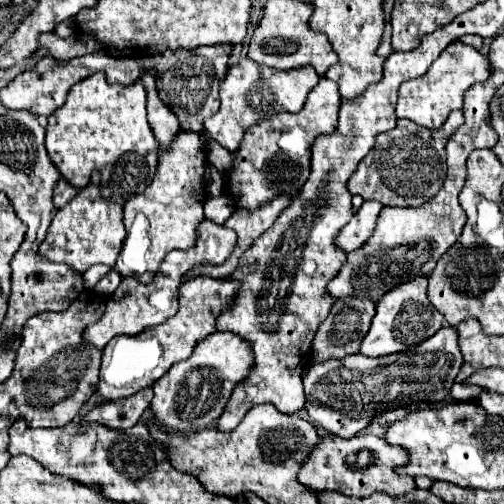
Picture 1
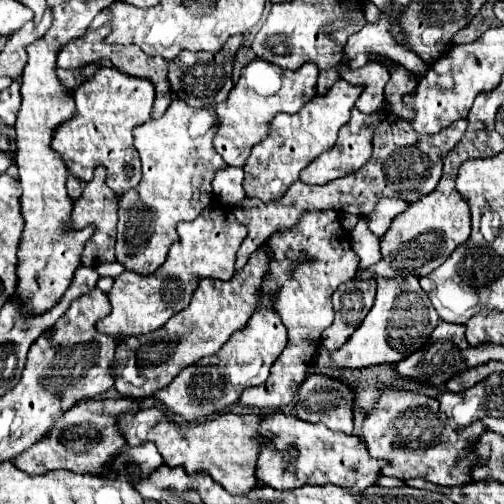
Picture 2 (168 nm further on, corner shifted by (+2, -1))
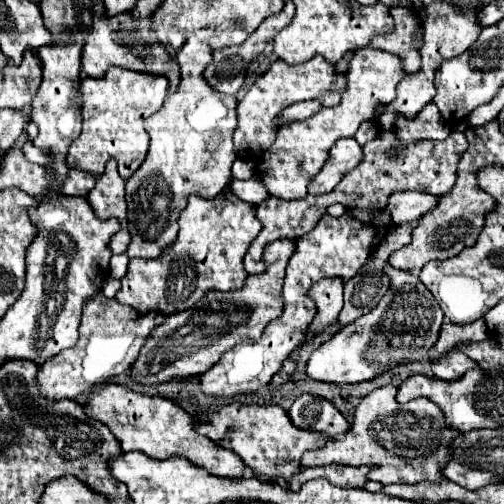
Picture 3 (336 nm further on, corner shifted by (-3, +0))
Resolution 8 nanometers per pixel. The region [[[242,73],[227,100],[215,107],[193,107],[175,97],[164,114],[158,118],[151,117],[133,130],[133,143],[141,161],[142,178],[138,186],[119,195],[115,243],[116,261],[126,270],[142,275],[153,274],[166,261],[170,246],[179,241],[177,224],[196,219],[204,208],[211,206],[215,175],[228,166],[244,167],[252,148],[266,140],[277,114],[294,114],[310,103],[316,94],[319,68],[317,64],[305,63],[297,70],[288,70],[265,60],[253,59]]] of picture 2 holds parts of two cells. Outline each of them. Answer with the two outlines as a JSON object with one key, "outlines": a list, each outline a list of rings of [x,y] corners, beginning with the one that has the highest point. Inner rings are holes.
{"outlines":[[[[253,59],[242,73],[227,100],[215,106],[219,123],[213,137],[214,149],[228,166],[235,167],[244,167],[252,148],[266,140],[277,114],[294,114],[310,103],[316,94],[319,68],[317,64],[305,63],[297,70],[288,70]]],[[[175,97],[164,114],[158,118],[151,117],[133,130],[133,143],[141,161],[142,178],[138,186],[119,195],[115,243],[116,261],[126,270],[142,275],[153,274],[166,261],[170,246],[179,241],[177,224],[196,219],[204,208],[211,206],[214,199],[213,178],[228,167],[213,145],[218,123],[215,107],[193,107],[187,101]]]]}

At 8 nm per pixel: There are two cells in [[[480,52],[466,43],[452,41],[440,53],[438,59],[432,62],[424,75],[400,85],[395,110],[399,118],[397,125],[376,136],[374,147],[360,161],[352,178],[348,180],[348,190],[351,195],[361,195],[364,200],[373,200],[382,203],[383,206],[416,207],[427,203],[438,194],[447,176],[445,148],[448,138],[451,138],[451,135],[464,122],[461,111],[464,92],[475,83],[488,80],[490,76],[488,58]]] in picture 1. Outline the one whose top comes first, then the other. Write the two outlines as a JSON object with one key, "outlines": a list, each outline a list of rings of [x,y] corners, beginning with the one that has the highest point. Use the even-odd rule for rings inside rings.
{"outlines":[[[[457,40],[449,43],[424,75],[400,85],[395,110],[398,118],[409,119],[425,129],[442,127],[451,111],[462,110],[464,92],[475,83],[488,80],[490,65],[487,56],[480,52]]],[[[461,110],[451,111],[439,129],[425,129],[409,119],[398,119],[396,127],[376,136],[375,145],[360,161],[348,180],[351,195],[361,195],[383,206],[416,207],[427,203],[444,186],[447,176],[445,148],[448,138],[464,122]]]]}

